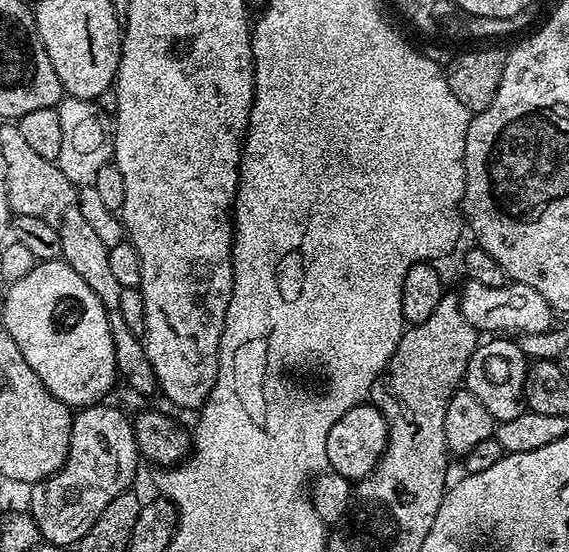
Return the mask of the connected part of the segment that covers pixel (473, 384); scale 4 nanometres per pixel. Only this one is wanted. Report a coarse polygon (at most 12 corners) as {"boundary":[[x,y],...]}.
{"boundary":[[515,338],[470,357],[463,386],[497,421],[526,410],[530,360]]}

